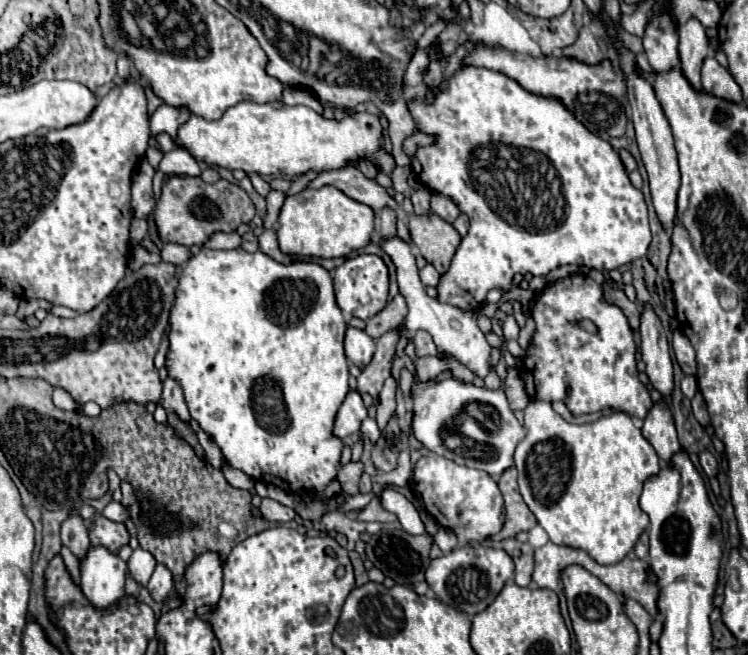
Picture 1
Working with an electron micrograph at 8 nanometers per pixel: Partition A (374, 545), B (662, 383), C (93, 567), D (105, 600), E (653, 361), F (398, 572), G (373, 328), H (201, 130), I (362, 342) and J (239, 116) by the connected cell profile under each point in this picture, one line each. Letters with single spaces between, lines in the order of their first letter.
A F
B E
C D
G
H J
I

